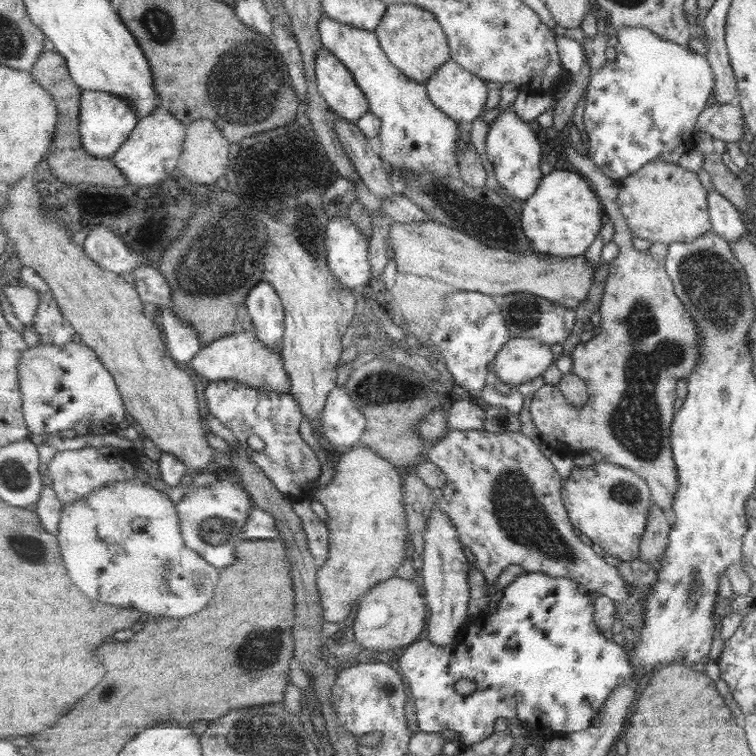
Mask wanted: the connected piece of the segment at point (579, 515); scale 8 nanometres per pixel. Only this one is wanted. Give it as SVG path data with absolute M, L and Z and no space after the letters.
M604 461L590 466L574 466L569 477L561 480L561 499L565 503L566 512L570 515L571 522L586 541L597 544L603 549L605 555L629 562L638 559L638 544L641 533L644 531L648 504L650 503L649 490L631 469Z

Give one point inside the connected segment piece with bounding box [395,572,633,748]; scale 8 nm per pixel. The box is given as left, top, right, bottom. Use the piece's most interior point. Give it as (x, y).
(539, 657)

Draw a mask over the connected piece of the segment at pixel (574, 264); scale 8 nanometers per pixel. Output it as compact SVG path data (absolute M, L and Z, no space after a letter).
M433 220L411 224L393 222L390 242L396 252L398 273L434 278L463 291L481 292L485 296L527 292L547 297L569 309L577 307L589 294L596 269L583 255L560 260L558 257L548 259L531 250L522 253L493 248L466 232Z

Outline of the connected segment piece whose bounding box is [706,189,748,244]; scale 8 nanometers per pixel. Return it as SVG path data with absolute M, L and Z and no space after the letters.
M713 189L707 191L706 203L711 231L728 244L745 236L748 225L739 218L738 210L723 195Z

